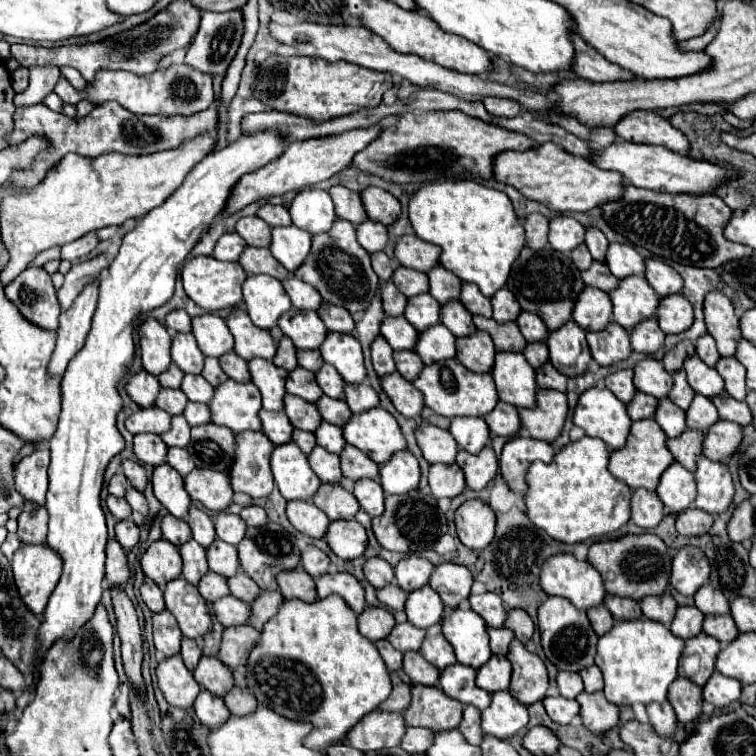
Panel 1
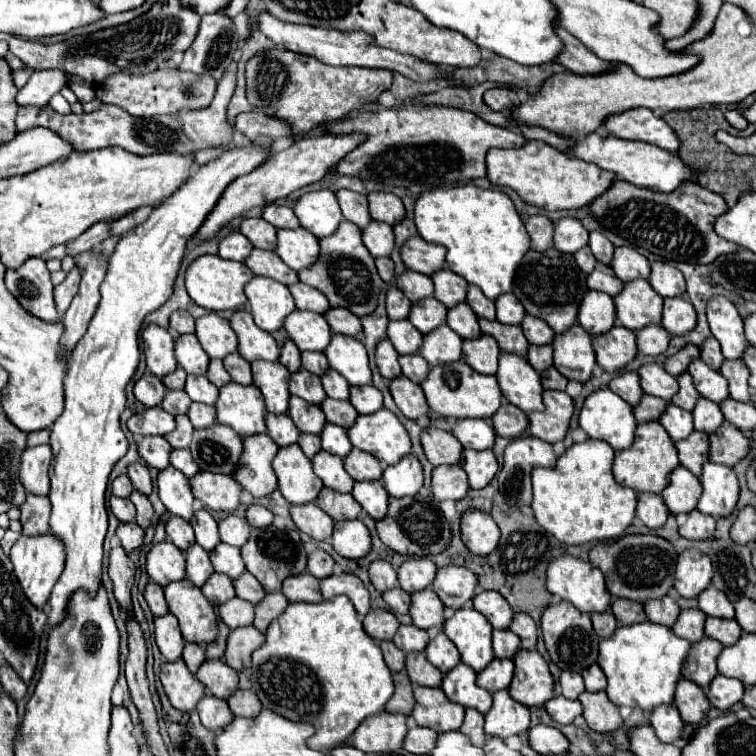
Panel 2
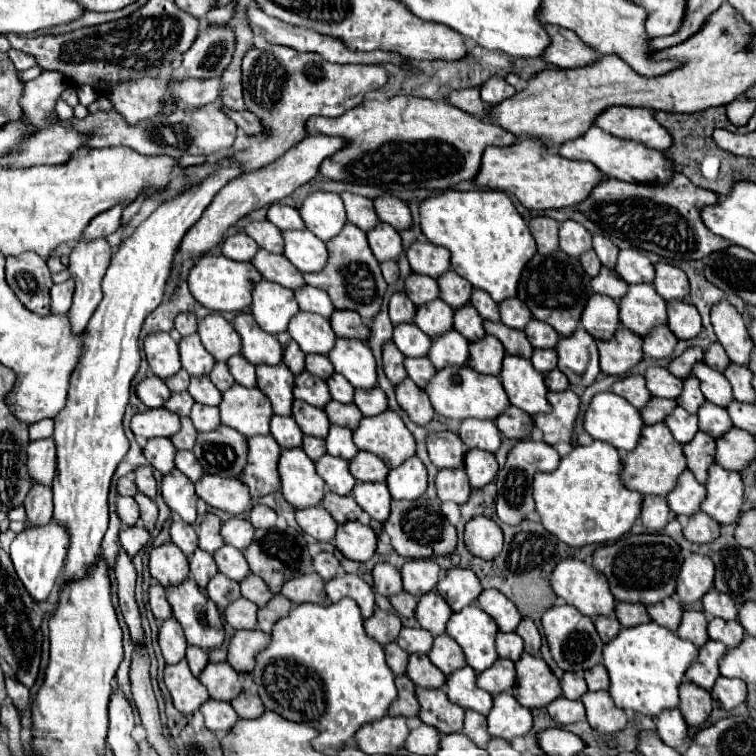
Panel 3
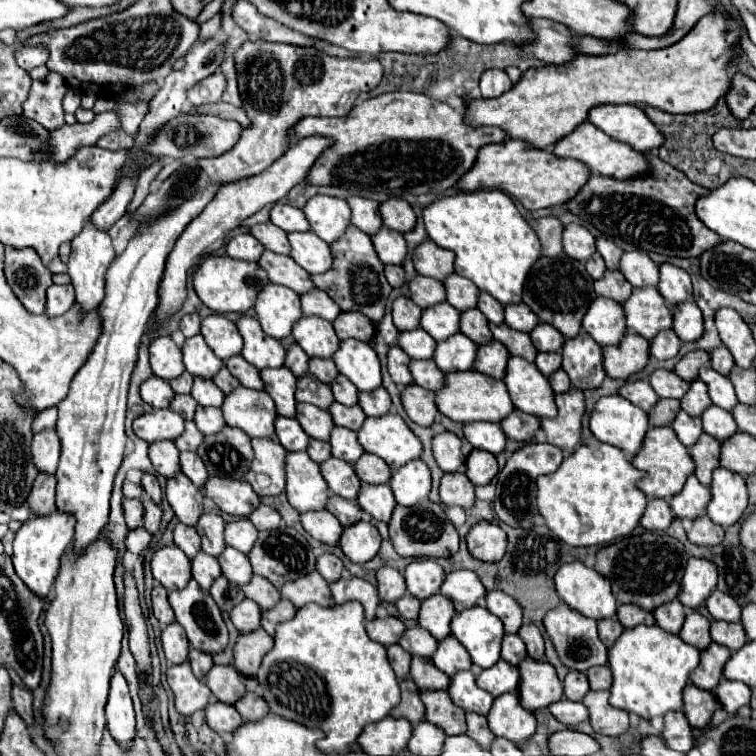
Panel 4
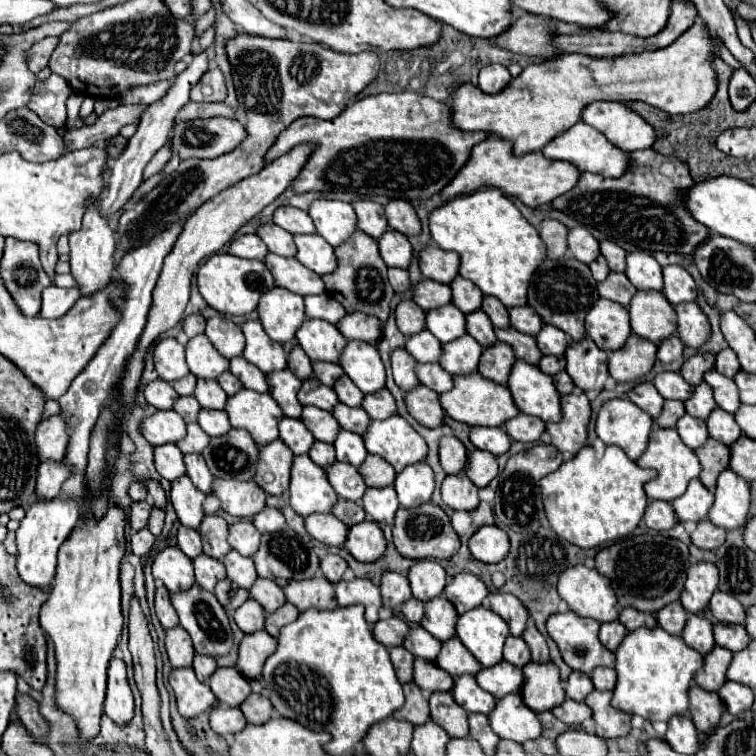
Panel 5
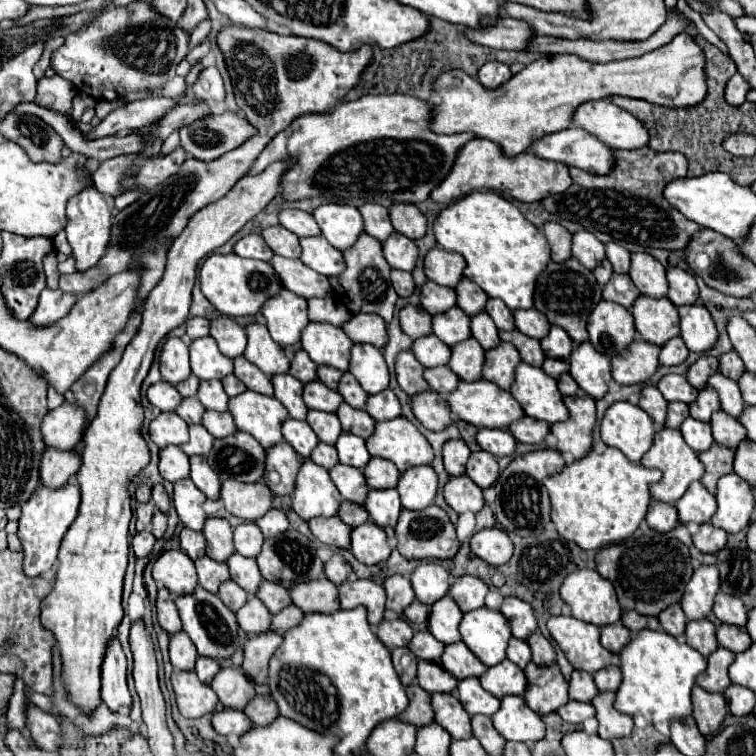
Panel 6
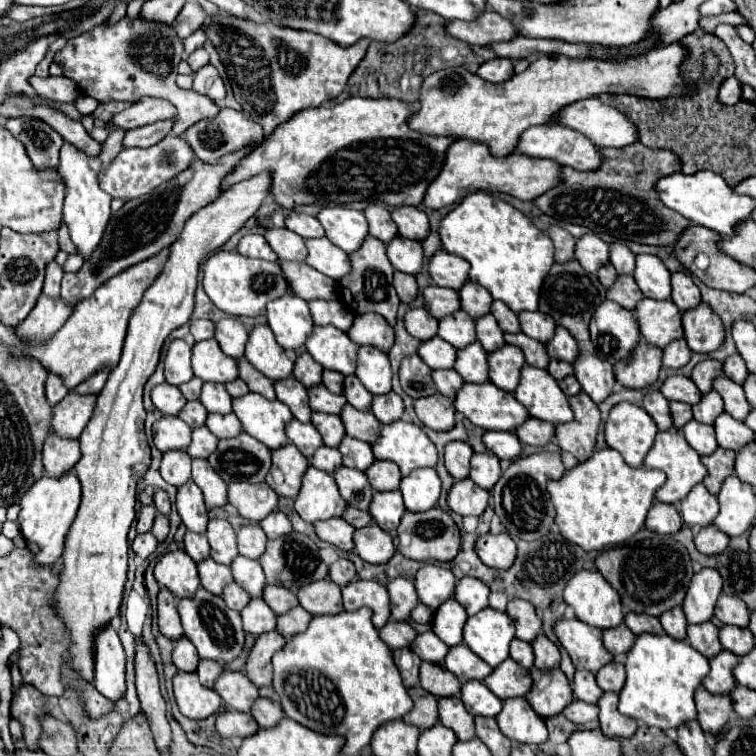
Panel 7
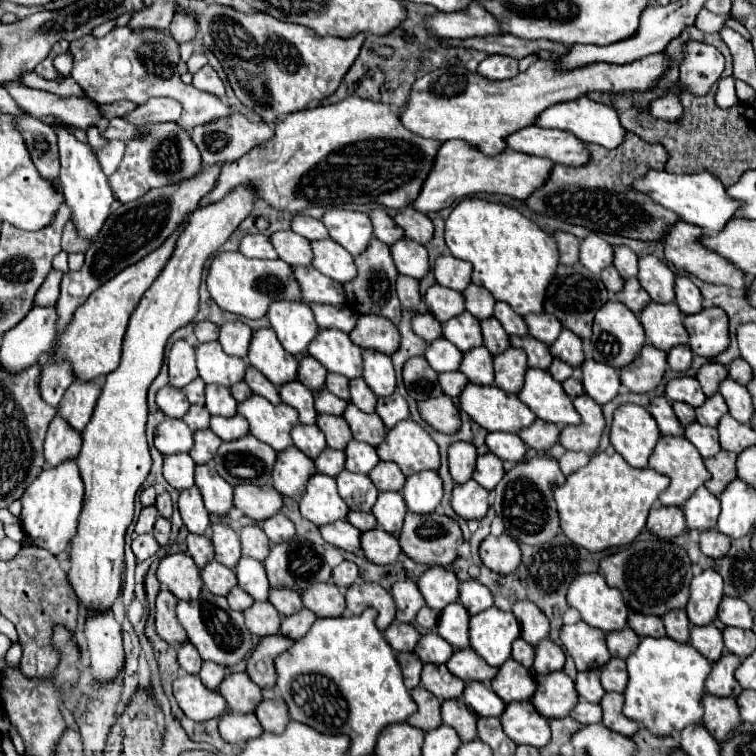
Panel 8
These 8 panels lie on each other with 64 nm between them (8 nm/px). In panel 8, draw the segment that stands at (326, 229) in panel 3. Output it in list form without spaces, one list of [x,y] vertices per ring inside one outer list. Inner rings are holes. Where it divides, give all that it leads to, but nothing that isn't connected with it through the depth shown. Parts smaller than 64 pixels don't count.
[[[330,208],[324,214],[322,222],[326,224],[330,238],[342,244],[352,256],[362,254],[370,244],[370,238],[374,236],[370,226],[370,216],[364,212]]]

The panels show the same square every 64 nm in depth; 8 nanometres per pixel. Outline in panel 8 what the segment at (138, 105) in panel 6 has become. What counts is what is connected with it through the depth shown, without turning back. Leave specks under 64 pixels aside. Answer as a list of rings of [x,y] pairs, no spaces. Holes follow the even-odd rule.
[[[150,98],[146,104],[138,106],[134,112],[126,114],[124,118],[136,126],[142,126],[148,122],[178,120],[180,114],[182,114],[182,106],[178,106],[174,98]]]

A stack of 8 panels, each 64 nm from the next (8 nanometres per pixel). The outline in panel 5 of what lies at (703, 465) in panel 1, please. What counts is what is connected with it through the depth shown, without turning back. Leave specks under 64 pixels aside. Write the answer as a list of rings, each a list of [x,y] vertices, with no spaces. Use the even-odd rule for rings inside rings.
[[[724,470],[718,476],[714,496],[716,500],[708,516],[712,524],[724,530],[736,530],[748,522],[750,484],[744,478],[740,478],[732,470]]]

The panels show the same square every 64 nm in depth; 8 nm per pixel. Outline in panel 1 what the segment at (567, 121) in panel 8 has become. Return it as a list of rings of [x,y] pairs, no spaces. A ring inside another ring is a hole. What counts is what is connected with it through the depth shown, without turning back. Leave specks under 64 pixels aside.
[[[636,110],[626,114],[618,120],[614,132],[618,138],[628,142],[658,144],[680,154],[688,152],[686,136],[680,130],[676,130],[666,118],[648,110]]]

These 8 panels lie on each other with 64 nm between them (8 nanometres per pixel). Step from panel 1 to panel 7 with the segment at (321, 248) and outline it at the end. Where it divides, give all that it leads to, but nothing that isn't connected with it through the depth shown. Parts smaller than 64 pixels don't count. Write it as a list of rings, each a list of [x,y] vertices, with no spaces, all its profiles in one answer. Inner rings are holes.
[[[368,236],[364,240],[362,248],[358,252],[350,254],[350,262],[352,262],[352,272],[338,282],[340,284],[340,298],[342,298],[344,306],[352,314],[376,312],[376,314],[384,316],[394,326],[400,300],[396,296],[396,290],[394,290],[394,284],[392,284],[394,268],[390,264],[390,260],[386,258],[386,244],[380,242],[374,236]]]

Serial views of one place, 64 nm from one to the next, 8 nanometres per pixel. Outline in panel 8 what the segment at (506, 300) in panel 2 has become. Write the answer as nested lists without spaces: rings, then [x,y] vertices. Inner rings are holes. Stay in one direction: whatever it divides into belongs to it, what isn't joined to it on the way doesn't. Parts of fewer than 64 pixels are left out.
[[[528,314],[524,316],[532,338],[544,342],[544,344],[554,344],[558,334],[562,332],[562,324],[558,322],[558,318],[554,318],[552,314]]]

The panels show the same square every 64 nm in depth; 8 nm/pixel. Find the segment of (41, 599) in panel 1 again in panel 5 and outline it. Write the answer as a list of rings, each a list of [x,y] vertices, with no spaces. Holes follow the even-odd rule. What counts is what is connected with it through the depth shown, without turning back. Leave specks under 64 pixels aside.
[[[36,500],[32,506],[28,506],[24,520],[20,522],[20,528],[16,530],[16,542],[18,542],[18,574],[24,582],[46,588],[50,586],[54,572],[56,572],[56,554],[60,544],[70,536],[72,528],[78,524],[80,506],[74,500]]]

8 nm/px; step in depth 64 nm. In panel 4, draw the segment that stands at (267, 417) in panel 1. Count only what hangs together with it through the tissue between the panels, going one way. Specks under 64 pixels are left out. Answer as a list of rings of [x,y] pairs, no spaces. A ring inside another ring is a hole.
[[[278,416],[276,418],[276,436],[278,436],[278,442],[288,450],[288,452],[304,452],[308,442],[310,442],[310,436],[302,430],[300,422],[296,418],[284,418],[284,416]]]

